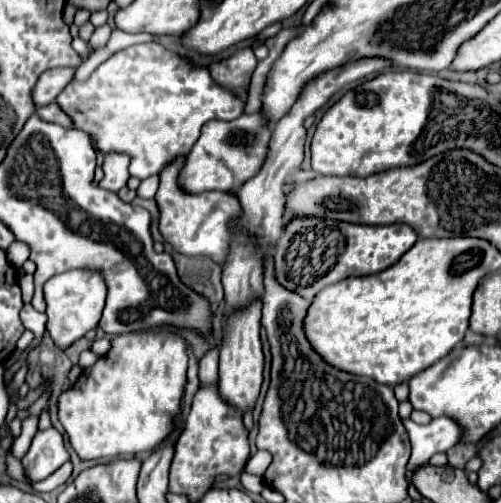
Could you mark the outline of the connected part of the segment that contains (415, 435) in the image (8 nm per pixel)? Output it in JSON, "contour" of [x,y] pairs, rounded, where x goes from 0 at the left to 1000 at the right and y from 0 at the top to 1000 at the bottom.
{"contour":[[[896,827],[868,831],[848,847],[828,843],[816,831],[804,831],[800,839],[820,875],[820,915],[812,926],[812,950],[820,950],[820,938],[828,930],[852,922],[864,903],[892,899],[900,887],[908,887],[920,875],[920,859],[924,859],[916,839],[908,839]]]}

